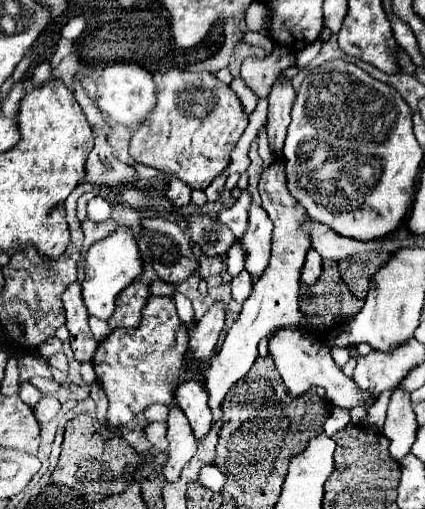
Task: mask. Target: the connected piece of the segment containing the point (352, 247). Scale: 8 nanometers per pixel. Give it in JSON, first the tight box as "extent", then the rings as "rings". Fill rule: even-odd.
{"extent":[303,221,377,259],"rings":[[[307,221],[303,223],[305,231],[311,231],[311,243],[313,249],[319,251],[319,255],[323,255],[323,259],[345,259],[353,253],[365,253],[365,251],[375,251],[377,249],[377,241],[355,241],[343,235],[337,235],[335,231],[331,231],[331,227],[325,227],[317,221]]]}

